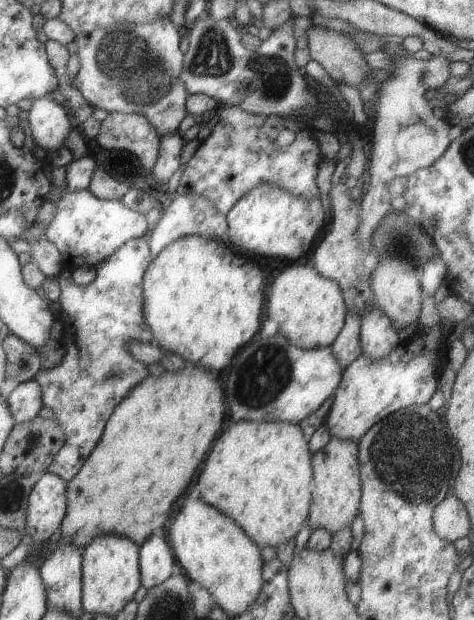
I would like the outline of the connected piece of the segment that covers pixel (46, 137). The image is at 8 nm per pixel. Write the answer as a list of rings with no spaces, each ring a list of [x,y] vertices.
[[[50,95],[33,100],[28,122],[35,143],[48,150],[51,167],[67,167],[73,154],[66,148],[67,136],[72,132],[69,110],[57,104]]]

